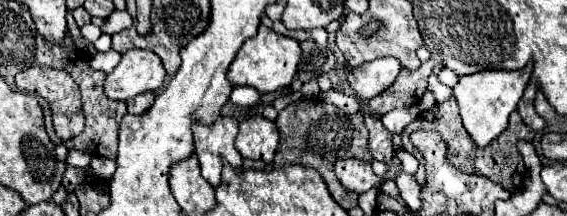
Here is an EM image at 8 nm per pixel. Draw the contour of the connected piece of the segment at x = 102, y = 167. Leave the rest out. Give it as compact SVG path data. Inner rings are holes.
M93 156L93 158L91 158L91 168L93 168L93 172L95 172L99 178L109 180L109 178L115 174L115 160L101 158L101 156Z

